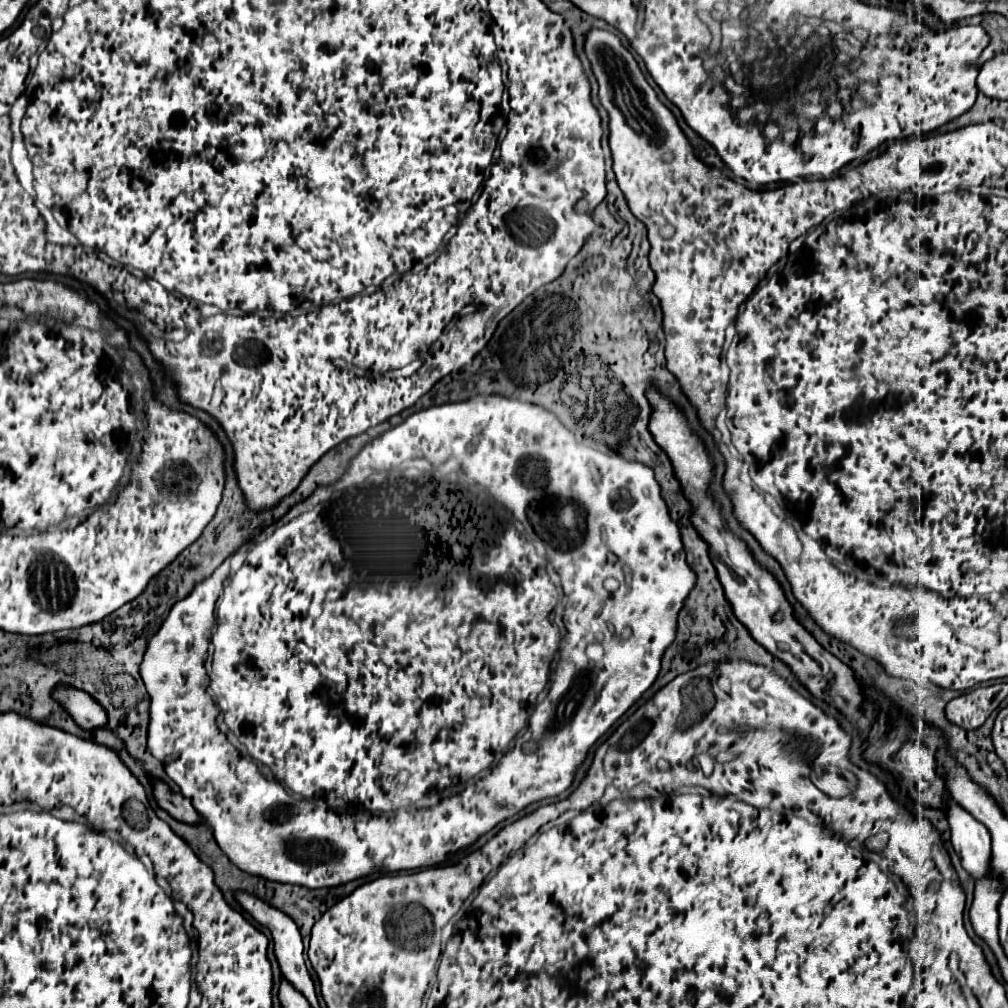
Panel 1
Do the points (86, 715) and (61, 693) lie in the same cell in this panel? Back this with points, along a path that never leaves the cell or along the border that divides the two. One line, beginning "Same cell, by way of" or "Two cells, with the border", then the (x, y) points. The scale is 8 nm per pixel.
Same cell, by way of (74, 700)

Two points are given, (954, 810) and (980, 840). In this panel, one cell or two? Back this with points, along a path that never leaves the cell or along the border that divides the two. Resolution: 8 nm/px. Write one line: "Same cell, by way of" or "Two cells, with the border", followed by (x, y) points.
Same cell, by way of (970, 837)

